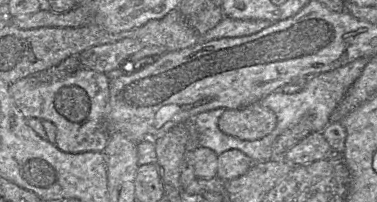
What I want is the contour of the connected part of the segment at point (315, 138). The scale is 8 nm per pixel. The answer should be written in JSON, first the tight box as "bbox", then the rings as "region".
{"bbox":[283,132,332,165],"region":[[[312,132],[298,144],[289,149],[283,160],[292,165],[305,165],[326,159],[332,153],[322,132]]]}

